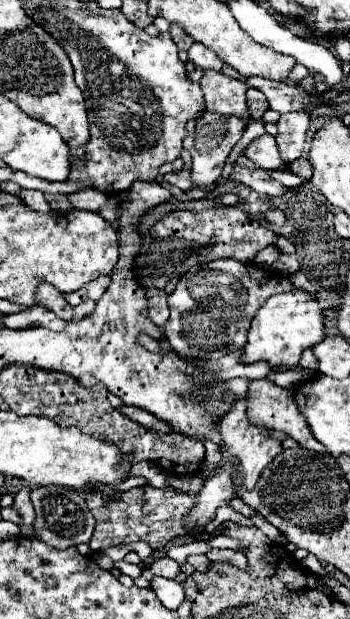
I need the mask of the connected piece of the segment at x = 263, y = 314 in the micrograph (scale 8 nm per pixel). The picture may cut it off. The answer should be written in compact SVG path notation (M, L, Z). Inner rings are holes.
M294 289L288 293L278 293L266 299L258 315L252 319L252 327L248 331L248 343L244 345L244 363L268 361L278 369L294 369L300 363L300 355L304 349L314 347L326 337L324 333L324 313L318 301L304 289Z

